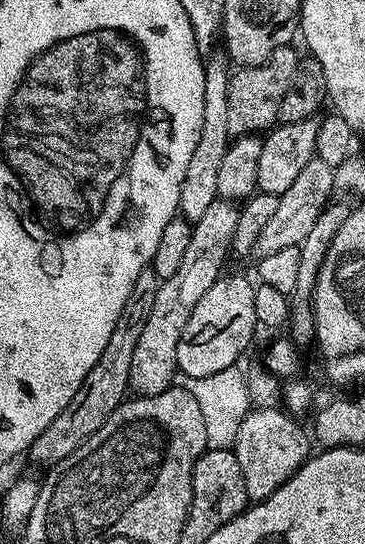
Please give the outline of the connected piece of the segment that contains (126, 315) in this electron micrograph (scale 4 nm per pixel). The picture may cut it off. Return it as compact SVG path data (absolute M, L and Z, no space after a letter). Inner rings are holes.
M149 266L137 276L132 293L129 294L128 301L125 302L121 314L118 315L112 337L109 338L101 358L97 358L97 366L93 366L93 370L89 370L85 382L81 382L81 390L77 390L77 394L73 394L69 406L65 406L65 410L61 410L61 414L57 414L57 418L53 418L53 422L49 422L49 426L45 426L43 433L32 442L29 456L32 456L33 459L54 462L69 458L69 454L73 454L73 450L77 450L77 446L81 446L97 430L101 430L101 426L107 421L109 414L113 414L113 410L117 410L117 406L123 403L131 383L134 351L142 331L145 330L149 313L153 310L159 285L155 272Z

